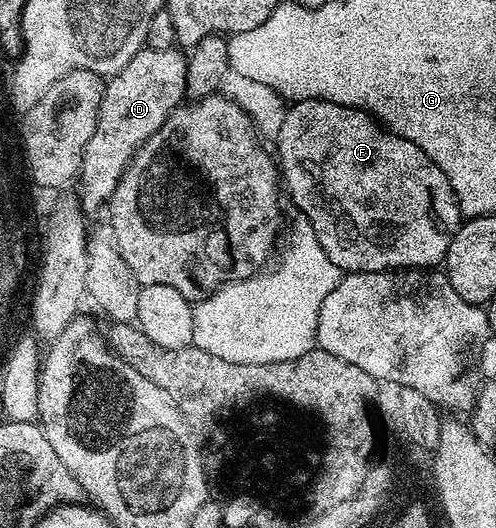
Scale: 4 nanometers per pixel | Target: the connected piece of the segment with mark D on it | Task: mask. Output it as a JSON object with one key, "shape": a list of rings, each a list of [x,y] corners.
{"shape":[[[142,49],[103,87],[99,119],[89,144],[83,149],[83,169],[77,175],[83,185],[83,202],[87,206],[110,203],[117,184],[123,179],[127,165],[135,153],[165,124],[169,115],[184,101],[188,55],[182,49]]]}

